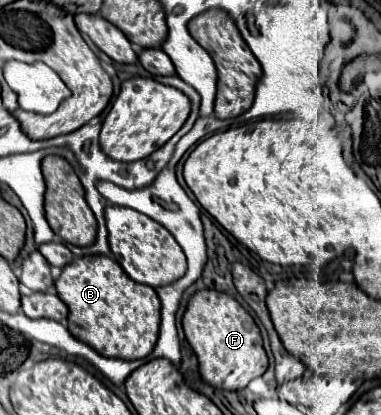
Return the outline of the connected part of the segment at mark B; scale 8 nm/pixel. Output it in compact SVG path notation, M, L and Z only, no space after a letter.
M109 256L75 258L55 280L57 296L69 308L69 332L107 358L141 360L159 338L161 302L151 286L131 280Z

